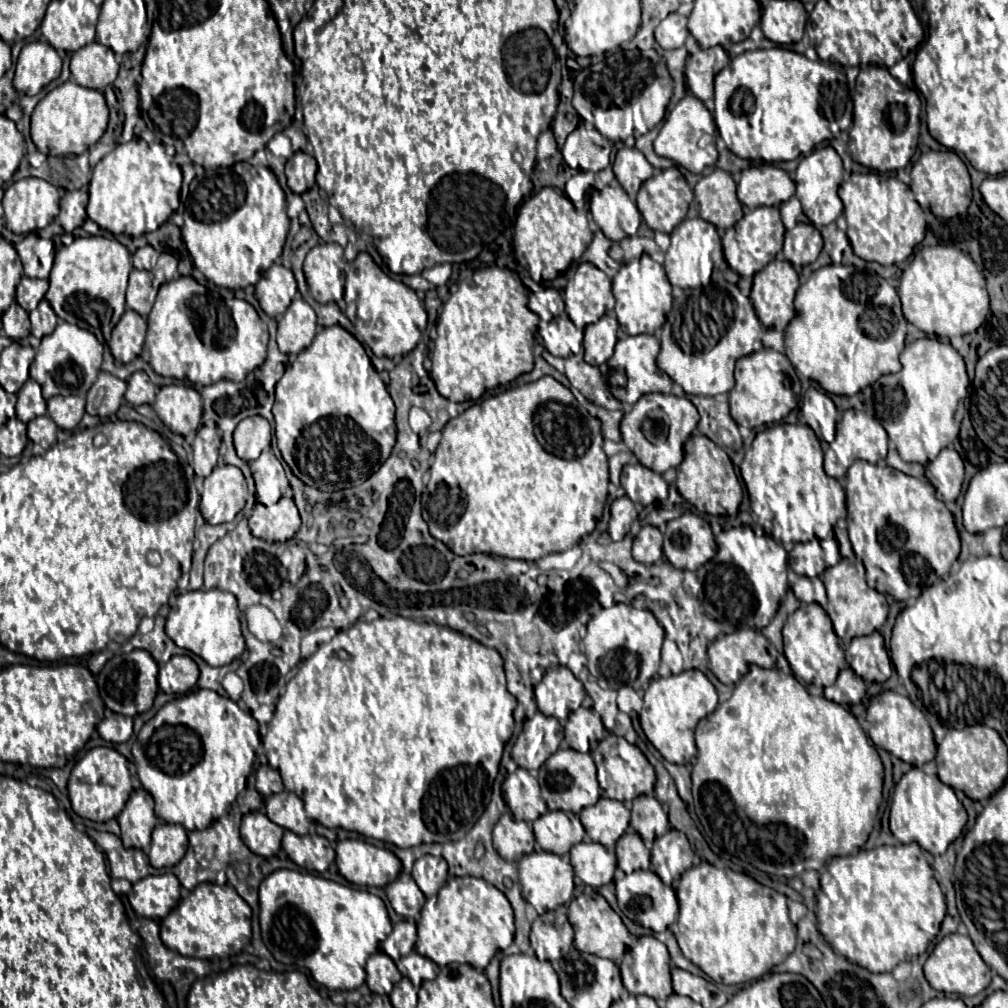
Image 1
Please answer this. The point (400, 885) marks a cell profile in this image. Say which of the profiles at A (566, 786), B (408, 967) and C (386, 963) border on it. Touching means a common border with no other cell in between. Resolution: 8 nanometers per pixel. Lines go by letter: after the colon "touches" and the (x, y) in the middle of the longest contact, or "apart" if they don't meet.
A: apart
B: apart
C: apart

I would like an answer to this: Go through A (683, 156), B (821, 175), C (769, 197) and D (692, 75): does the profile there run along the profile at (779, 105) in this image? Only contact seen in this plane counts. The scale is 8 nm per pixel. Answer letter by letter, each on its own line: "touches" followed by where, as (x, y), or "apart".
A: touches (715, 124)
B: touches (814, 149)
C: touches (763, 162)
D: touches (714, 77)

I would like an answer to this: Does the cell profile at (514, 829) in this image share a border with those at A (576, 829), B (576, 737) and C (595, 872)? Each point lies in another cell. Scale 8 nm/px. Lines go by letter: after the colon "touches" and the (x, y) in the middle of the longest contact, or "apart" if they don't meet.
A: touches (534, 835)
B: apart
C: apart

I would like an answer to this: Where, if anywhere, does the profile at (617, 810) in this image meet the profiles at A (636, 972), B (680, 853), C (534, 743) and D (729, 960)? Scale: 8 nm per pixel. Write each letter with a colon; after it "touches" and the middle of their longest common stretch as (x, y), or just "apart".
A: apart
B: apart
C: apart
D: apart

